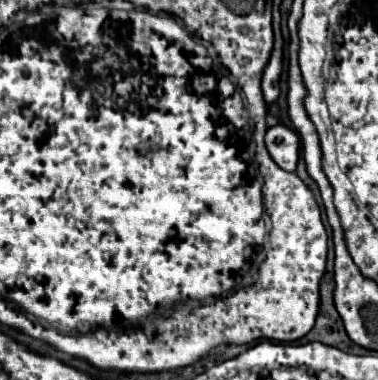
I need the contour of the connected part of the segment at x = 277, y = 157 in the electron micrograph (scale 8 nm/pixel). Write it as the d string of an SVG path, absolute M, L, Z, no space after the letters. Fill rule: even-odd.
M285 125L271 127L265 135L265 145L271 159L283 171L295 171L297 159L299 159L299 137L291 133L289 127Z

